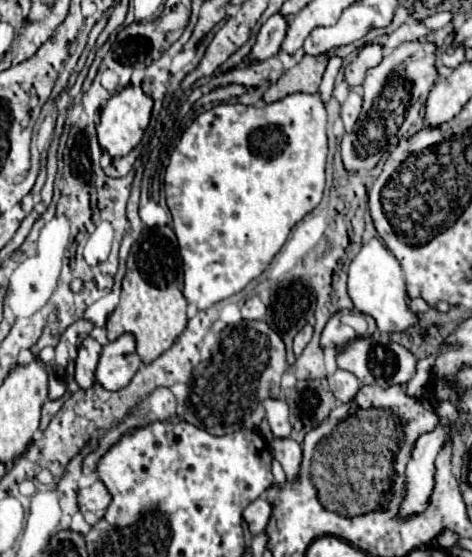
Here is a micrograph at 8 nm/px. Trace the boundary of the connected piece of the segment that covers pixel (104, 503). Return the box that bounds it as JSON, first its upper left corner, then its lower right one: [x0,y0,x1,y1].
[78,480,112,524]

